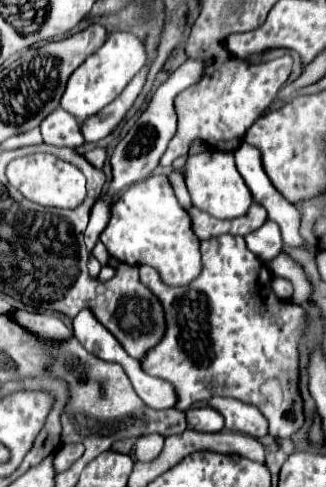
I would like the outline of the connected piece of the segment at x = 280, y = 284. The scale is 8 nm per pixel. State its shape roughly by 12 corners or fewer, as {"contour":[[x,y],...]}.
{"contour":[[274,278],[272,288],[280,300],[292,298],[292,282]]}

